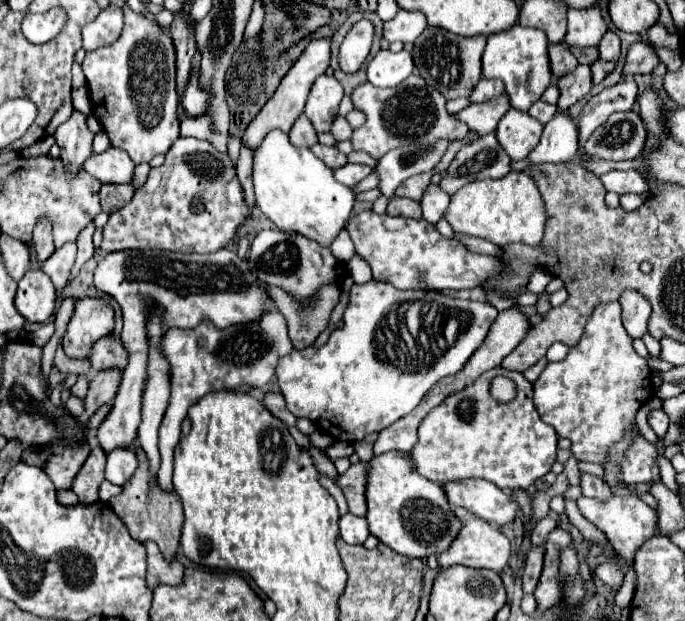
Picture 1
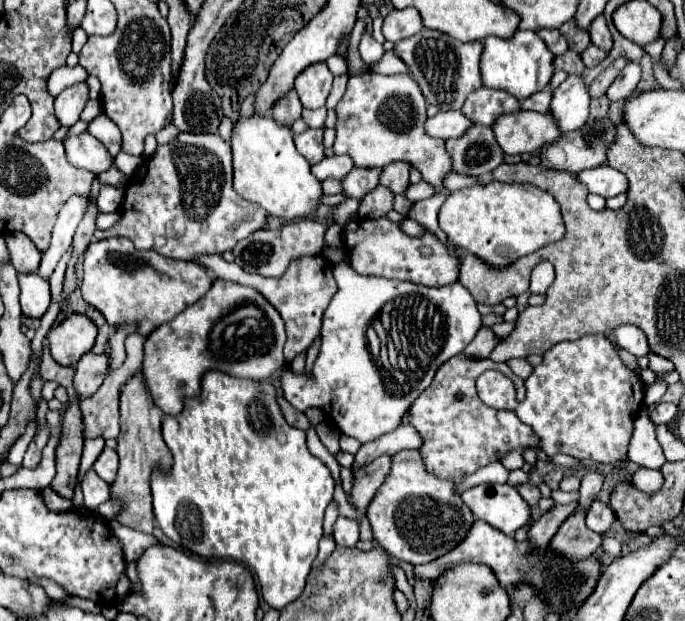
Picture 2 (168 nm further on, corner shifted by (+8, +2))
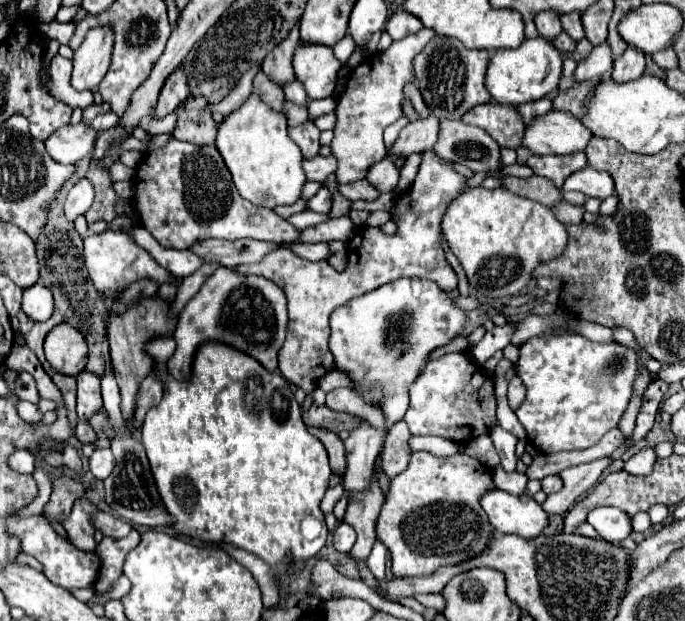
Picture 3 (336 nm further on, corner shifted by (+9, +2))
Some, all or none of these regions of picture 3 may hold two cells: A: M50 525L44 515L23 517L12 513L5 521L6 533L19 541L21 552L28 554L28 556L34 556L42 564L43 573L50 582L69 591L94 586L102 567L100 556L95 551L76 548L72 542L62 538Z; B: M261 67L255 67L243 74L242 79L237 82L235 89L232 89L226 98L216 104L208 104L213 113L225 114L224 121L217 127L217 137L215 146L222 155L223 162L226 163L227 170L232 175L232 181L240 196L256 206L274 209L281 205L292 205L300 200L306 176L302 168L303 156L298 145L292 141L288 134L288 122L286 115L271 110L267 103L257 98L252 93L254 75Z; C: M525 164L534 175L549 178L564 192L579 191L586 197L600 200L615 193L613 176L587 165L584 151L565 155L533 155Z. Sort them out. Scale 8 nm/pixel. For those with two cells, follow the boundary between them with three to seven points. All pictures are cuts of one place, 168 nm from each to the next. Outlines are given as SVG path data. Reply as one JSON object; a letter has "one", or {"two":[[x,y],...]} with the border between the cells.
{"A":"one","B":{"two":[[251,92],[234,111],[225,115]]},"C":{"two":[[586,165],[572,173],[562,183],[561,189]]}}

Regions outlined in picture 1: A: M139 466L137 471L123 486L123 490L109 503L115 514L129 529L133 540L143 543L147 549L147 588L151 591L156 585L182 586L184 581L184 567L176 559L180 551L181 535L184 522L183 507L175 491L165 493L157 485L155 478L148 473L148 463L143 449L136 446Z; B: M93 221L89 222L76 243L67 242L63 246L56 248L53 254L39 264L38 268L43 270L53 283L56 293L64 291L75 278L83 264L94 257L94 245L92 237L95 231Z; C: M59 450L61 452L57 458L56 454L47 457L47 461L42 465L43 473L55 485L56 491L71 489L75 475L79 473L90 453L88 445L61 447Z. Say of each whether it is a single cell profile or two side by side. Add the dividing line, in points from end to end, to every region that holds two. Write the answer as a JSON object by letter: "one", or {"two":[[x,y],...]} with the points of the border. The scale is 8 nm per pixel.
{"A":{"two":[[144,544],[150,540],[156,545],[167,561],[170,562],[175,559]]},"B":{"two":[[76,243],[74,263],[68,274],[69,283]]},"C":"one"}

